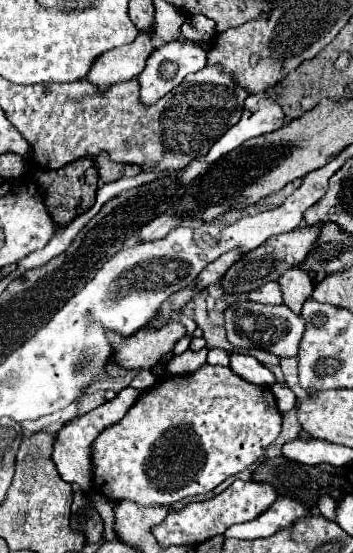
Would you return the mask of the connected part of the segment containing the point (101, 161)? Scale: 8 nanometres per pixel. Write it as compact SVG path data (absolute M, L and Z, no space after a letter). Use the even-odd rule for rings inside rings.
M105 151L97 155L95 165L97 165L97 169L99 169L101 181L105 181L105 183L109 183L109 181L113 181L113 179L127 177L127 175L137 175L137 173L141 173L141 167L139 167L139 165L115 163L115 161L111 161L111 157L109 157Z

